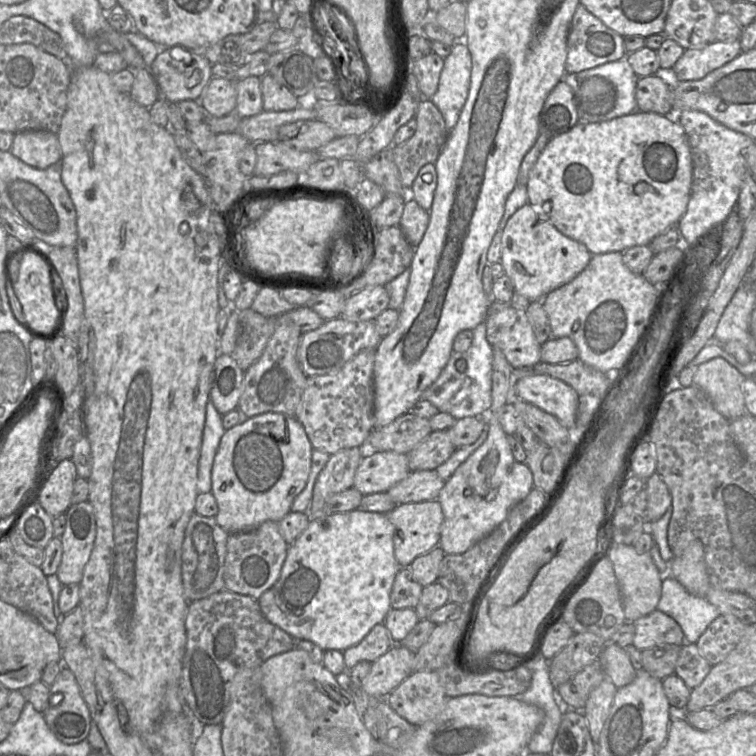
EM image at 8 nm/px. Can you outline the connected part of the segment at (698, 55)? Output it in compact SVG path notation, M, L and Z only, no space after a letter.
M739 40L713 41L701 48L685 49L676 61L671 76L676 82L700 80L723 67L742 53Z

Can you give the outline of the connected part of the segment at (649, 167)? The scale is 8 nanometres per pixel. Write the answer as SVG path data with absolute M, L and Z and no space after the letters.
M636 110L603 122L578 122L569 131L550 139L531 169L526 186L530 205L549 202L549 221L596 255L649 245L669 227L678 226L690 199L692 178L691 149L676 116Z

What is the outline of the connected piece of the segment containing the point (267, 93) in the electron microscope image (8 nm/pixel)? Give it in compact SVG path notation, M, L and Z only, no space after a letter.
M269 73L261 77L261 91L265 111L293 110L304 102Z

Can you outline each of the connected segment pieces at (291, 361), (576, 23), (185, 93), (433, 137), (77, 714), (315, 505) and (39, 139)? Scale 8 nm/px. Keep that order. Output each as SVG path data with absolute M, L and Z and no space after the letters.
M289 313L276 317L275 331L263 354L244 373L243 390L237 408L242 414L249 418L267 412L292 417L296 414L308 378L303 373L297 358L301 336L301 331Z
M579 4L573 15L567 37L566 73L578 73L608 62L624 59L626 55L624 37L608 28L583 5Z
M182 46L160 48L150 71L157 82L161 97L174 103L184 100L200 101L208 83L213 78L210 61L200 51Z
M421 98L414 134L400 145L392 145L394 162L405 188L411 188L419 170L428 163L435 163L449 131L444 118L430 98Z
M63 666L49 690L50 697L55 693L63 695L63 700L55 706L50 705L49 699L49 706L42 712L50 730L65 744L85 740L92 719L72 671Z
M362 447L343 449L330 456L329 461L315 483L312 502L307 513L311 519L326 517L328 499L340 492L353 488L356 471L367 450Z
M21 131L15 134L10 152L25 164L40 170L61 161L57 135L49 131Z

